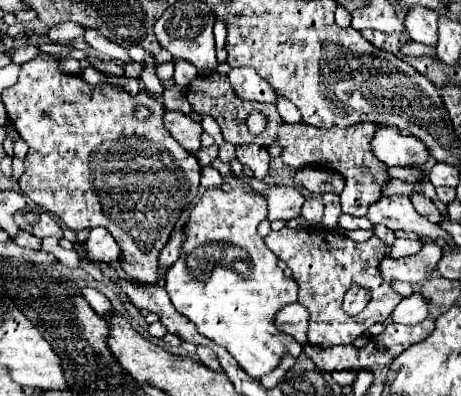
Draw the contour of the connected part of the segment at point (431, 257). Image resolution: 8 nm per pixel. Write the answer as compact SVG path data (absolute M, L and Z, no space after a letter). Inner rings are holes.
M424 244L416 256L408 258L384 258L380 272L386 282L404 280L410 284L420 284L436 274L436 264L442 258L442 248L438 244Z

